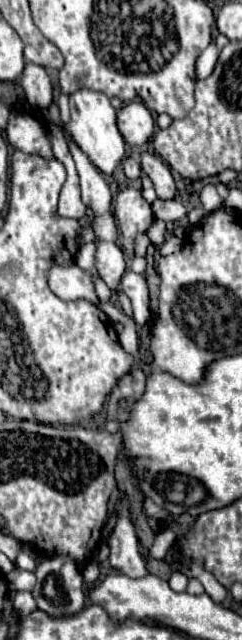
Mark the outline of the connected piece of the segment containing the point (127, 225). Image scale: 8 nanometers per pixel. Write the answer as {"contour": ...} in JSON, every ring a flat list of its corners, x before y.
{"contour":[[128,187,128,189,122,189,116,197,114,219,118,229,124,233,124,249,128,253,134,253,132,241,136,233,146,231,152,225,154,213,152,213,152,207,142,199,140,191]]}

